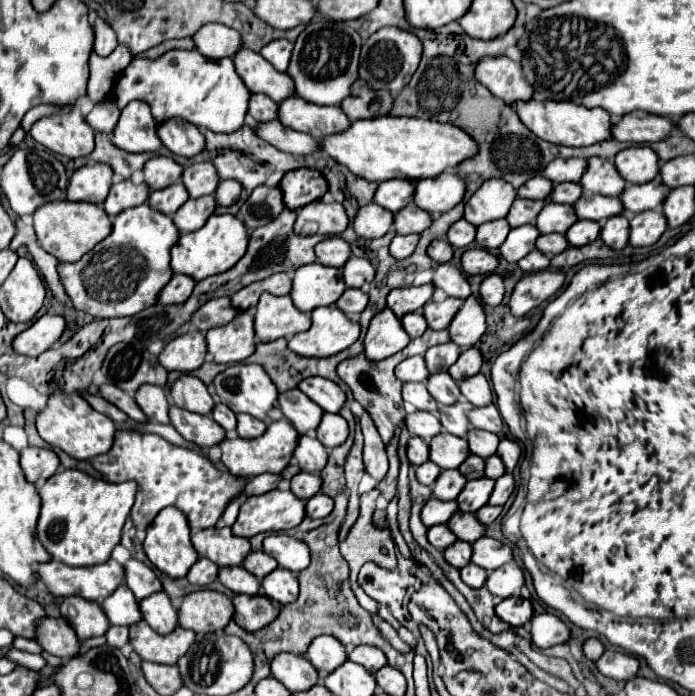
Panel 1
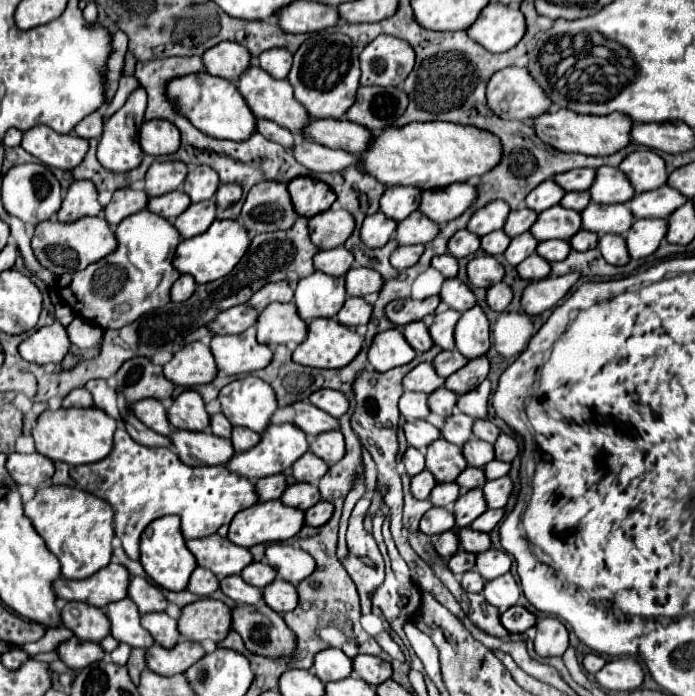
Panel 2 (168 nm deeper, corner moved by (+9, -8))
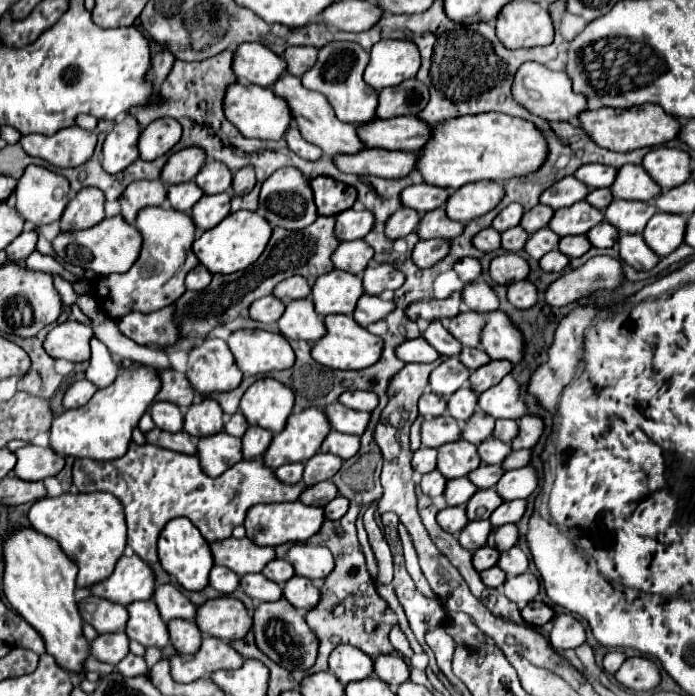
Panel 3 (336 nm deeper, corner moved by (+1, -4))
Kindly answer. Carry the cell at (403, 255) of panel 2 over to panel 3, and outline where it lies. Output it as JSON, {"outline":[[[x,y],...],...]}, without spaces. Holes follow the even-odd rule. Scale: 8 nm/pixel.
{"outline":[[[428,239],[428,241],[418,241],[414,251],[412,251],[412,261],[420,269],[428,269],[436,265],[440,259],[444,259],[450,251],[450,241],[448,239]]]}

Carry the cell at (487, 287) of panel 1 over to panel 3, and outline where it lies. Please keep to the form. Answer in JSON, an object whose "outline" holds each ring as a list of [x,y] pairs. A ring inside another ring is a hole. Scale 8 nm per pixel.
{"outline":[[[518,281],[508,287],[508,301],[518,309],[530,309],[538,303],[538,289],[530,281]]]}

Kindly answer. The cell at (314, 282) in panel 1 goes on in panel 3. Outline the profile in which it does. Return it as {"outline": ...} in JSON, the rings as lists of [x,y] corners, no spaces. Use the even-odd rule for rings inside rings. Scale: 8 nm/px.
{"outline":[[[334,269],[316,279],[312,287],[312,297],[316,313],[326,317],[330,313],[352,313],[358,299],[364,295],[362,277]]]}

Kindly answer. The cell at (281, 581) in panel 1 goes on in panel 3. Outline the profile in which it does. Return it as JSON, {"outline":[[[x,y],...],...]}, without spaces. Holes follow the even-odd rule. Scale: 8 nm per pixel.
{"outline":[[[294,575],[288,583],[284,583],[284,597],[298,611],[310,611],[320,601],[320,589],[308,577]]]}

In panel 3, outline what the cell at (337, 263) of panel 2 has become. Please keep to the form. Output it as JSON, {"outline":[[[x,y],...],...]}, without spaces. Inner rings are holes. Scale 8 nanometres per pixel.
{"outline":[[[364,239],[360,241],[342,241],[332,255],[334,267],[348,273],[362,273],[368,261],[374,257],[372,247]]]}

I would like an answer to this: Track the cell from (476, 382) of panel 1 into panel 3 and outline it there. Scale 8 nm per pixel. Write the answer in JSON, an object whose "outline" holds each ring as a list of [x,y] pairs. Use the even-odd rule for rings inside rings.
{"outline":[[[506,375],[496,387],[484,391],[478,397],[478,407],[496,419],[518,421],[528,415],[528,403],[520,393],[520,383],[512,375]]]}

